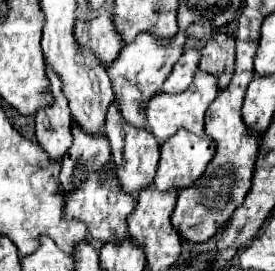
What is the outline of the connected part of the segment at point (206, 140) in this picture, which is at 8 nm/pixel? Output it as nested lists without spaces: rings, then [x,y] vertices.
[[[188,131],[172,135],[162,145],[154,185],[158,191],[186,189],[202,177],[206,165],[214,157],[214,143],[210,137],[196,137]]]

